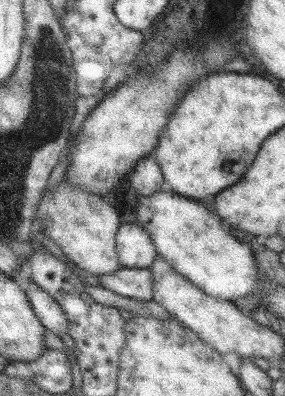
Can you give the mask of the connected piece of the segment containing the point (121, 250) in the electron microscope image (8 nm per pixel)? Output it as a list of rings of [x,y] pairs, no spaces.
[[[126,222],[118,227],[115,250],[121,267],[127,268],[149,268],[157,256],[148,233],[136,222]]]

